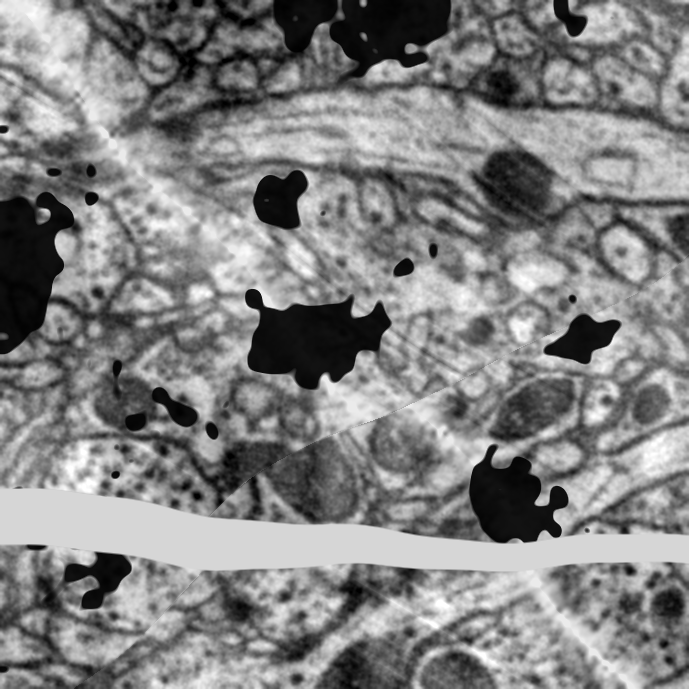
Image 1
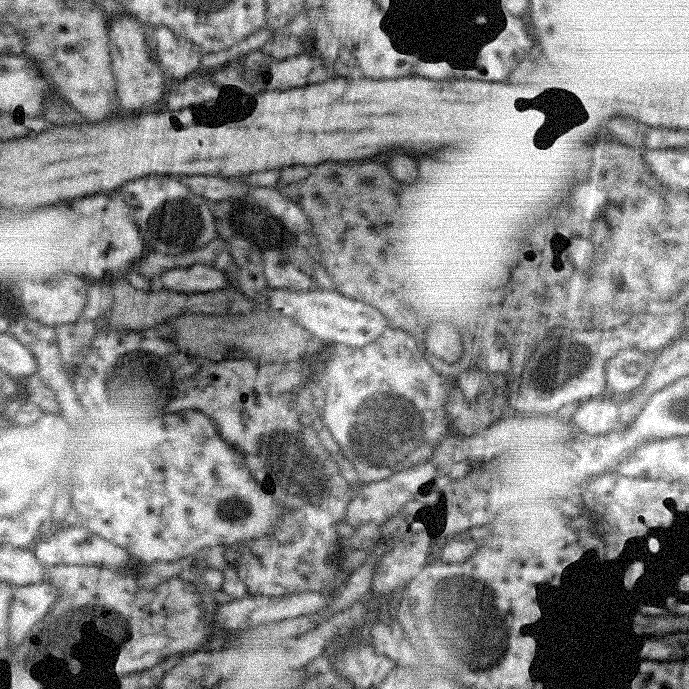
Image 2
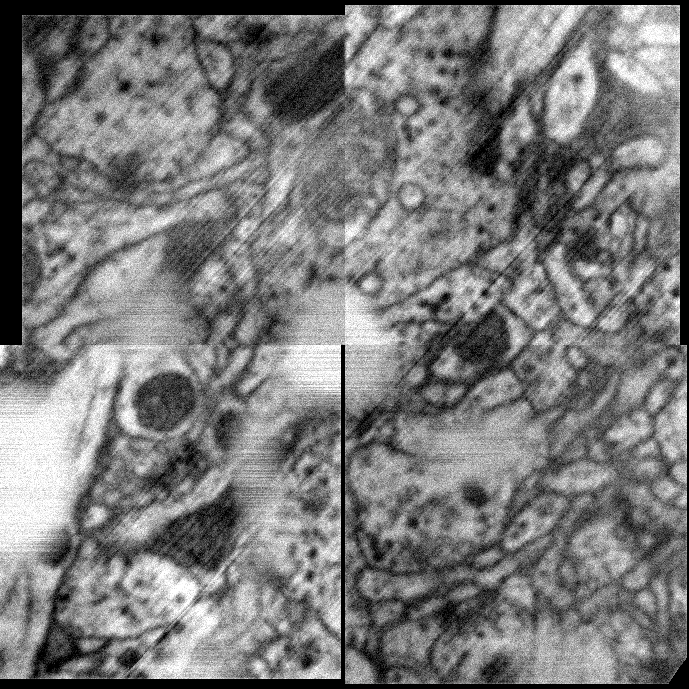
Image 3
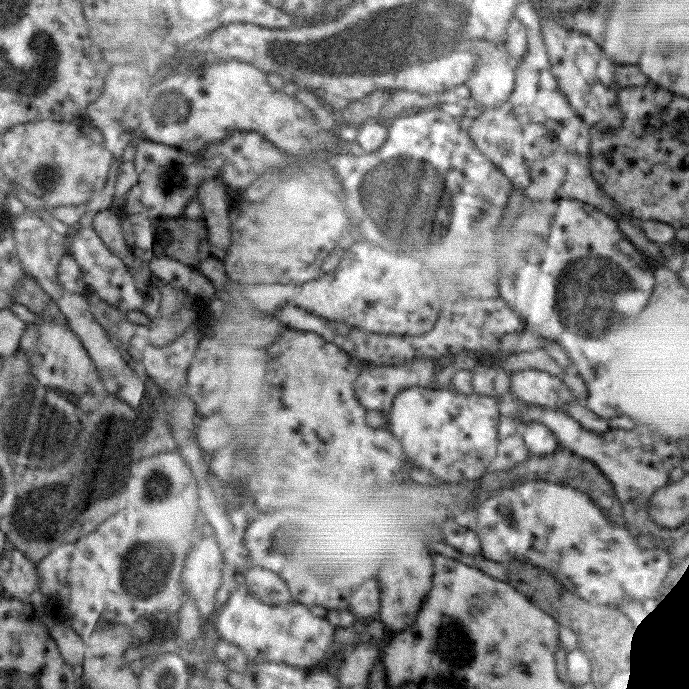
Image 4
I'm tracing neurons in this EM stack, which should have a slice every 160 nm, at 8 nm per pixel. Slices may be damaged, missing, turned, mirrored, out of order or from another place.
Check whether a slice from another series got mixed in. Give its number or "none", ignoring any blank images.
none

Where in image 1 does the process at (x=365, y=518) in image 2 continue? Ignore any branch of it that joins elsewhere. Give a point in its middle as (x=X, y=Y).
(x=445, y=477)

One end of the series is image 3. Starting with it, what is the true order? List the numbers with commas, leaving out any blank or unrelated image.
3, 2, 1, 4

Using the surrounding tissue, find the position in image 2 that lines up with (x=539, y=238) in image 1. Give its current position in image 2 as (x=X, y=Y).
(x=585, y=169)

